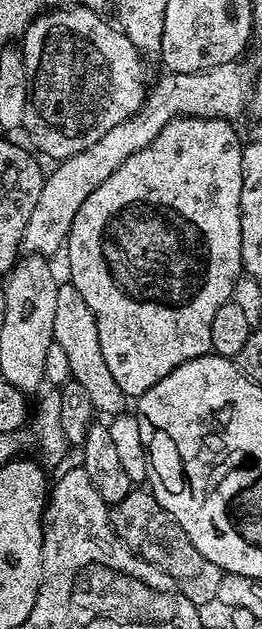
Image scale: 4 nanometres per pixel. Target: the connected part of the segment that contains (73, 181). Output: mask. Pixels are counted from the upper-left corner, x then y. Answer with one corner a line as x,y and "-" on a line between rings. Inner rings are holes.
162,72
157,86
148,90
147,96
141,109
135,115
131,115
119,127
111,127
99,143
87,147
87,151
79,151
75,155
64,158
61,165
52,174
45,178
45,186
39,195
39,203
35,203
35,211
31,211
31,219
27,223
27,231
21,240
22,250
29,255
40,255
46,259
52,258
52,253
57,248
64,246
69,240
71,223
83,207
83,199
95,191
104,183
110,175
124,163
135,151
143,151
147,143
167,127
176,117
186,115
200,115
202,117
224,117
233,119
233,109
241,104
241,81
233,85
233,97
229,93
221,93
217,89
217,81
213,77
198,77
196,73
170,73

